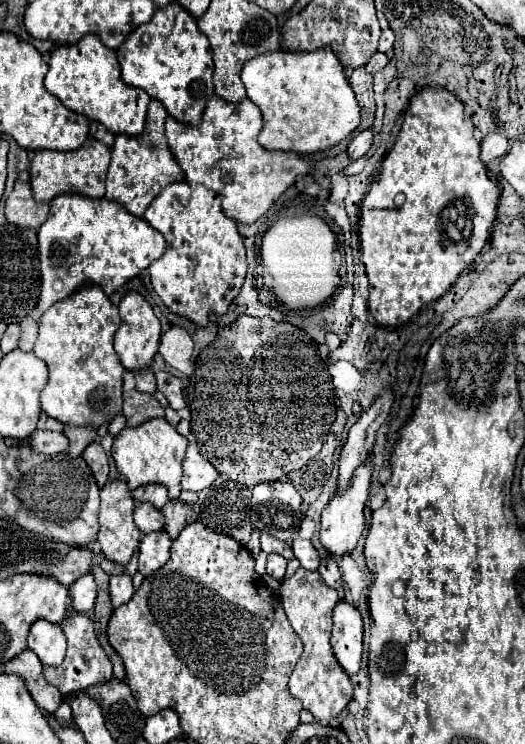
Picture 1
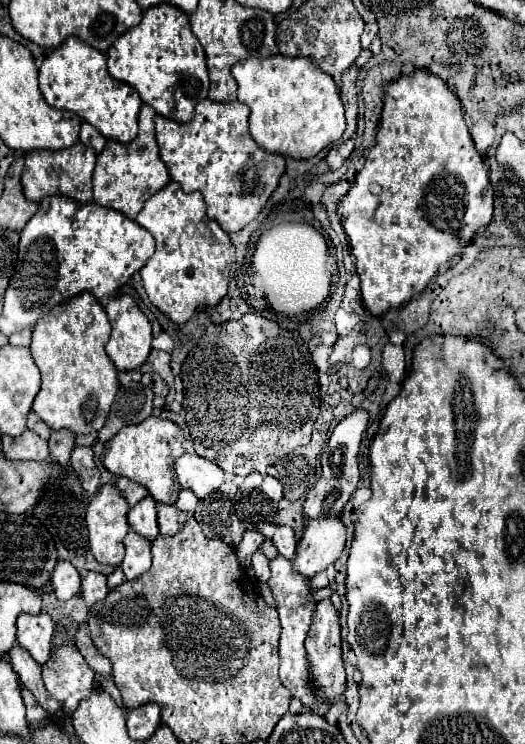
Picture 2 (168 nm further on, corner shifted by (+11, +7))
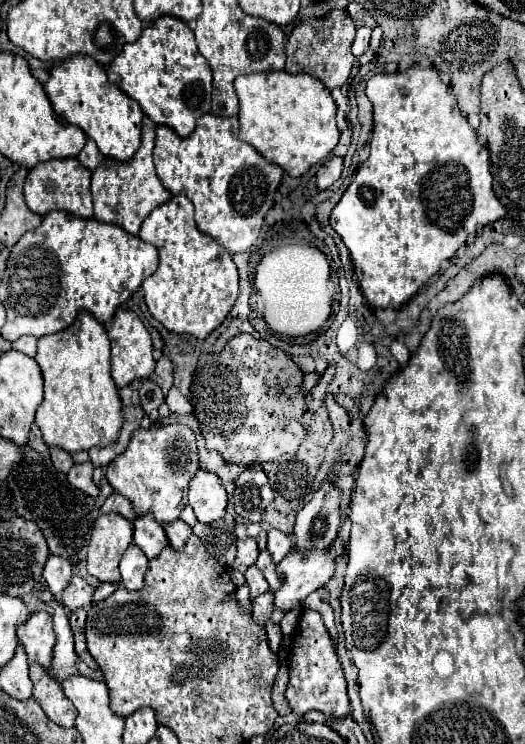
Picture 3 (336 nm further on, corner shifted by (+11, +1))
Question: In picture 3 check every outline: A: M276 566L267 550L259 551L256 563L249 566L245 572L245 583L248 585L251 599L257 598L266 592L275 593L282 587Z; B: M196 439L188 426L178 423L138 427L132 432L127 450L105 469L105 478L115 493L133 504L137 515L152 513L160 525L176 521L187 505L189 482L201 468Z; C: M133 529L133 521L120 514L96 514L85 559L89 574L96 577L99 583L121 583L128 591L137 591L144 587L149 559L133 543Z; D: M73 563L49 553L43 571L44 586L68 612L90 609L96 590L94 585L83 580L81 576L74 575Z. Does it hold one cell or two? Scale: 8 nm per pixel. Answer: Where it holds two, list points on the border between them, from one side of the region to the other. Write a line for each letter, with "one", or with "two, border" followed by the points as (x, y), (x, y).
A: two, border (255, 564), (266, 580), (269, 591)
B: one
C: two, border (132, 542), (123, 551), (118, 562), (121, 582)
D: two, border (73, 574), (59, 594), (58, 599)

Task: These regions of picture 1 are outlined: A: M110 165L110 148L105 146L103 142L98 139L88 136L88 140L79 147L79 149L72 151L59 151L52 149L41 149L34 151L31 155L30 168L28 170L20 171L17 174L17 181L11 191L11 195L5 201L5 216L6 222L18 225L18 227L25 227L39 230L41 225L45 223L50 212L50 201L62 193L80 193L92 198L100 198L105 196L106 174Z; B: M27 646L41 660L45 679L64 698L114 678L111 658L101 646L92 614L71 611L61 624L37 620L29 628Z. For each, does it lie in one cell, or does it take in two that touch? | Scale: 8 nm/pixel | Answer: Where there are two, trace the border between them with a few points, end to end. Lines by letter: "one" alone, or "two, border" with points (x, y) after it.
A: two, border (28, 169), (32, 196), (36, 200), (49, 202)
B: two, border (60, 624), (66, 639), (64, 658), (57, 665), (44, 664), (42, 666)

